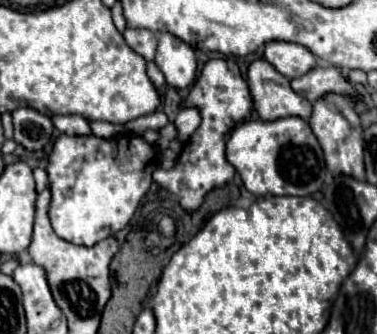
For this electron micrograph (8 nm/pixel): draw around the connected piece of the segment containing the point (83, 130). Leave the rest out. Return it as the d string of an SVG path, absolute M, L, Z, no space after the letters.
M55 116L53 124L67 136L91 136L91 124L83 116Z

